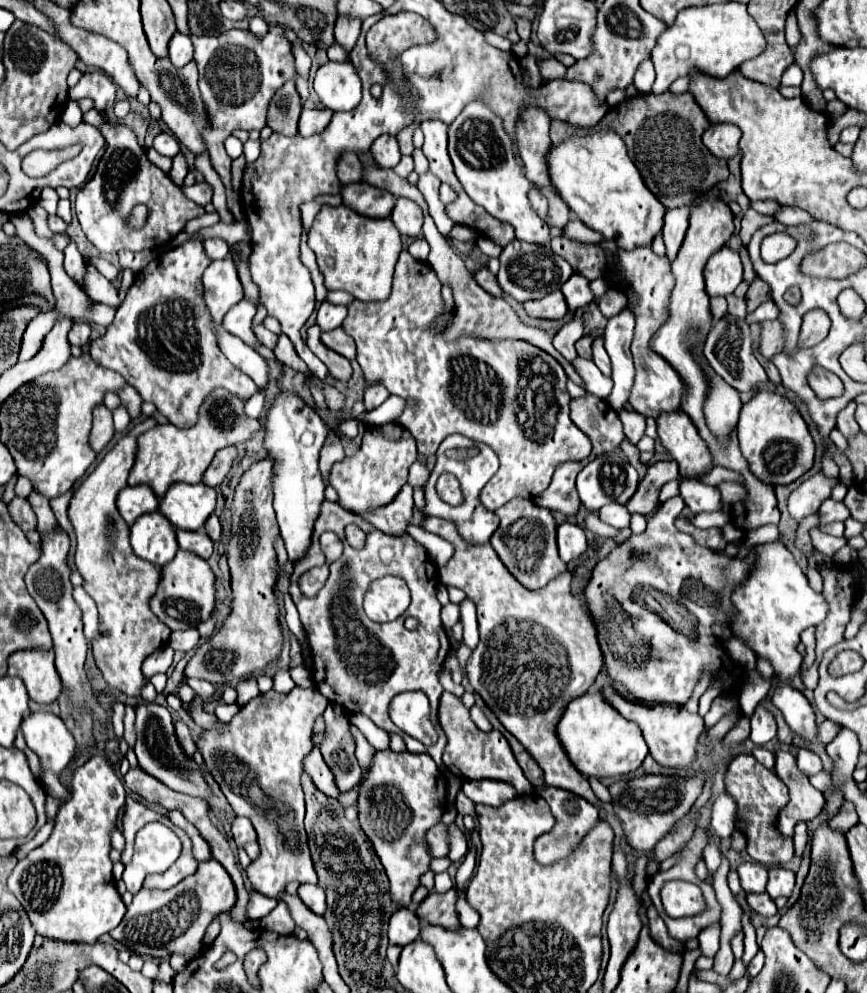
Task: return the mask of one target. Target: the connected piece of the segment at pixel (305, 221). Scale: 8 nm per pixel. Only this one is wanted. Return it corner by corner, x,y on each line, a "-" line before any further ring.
326,194
326,196
318,196
318,198
312,200
312,202
302,204
302,206
300,206
300,212
302,212
302,228
304,228
304,230
310,230
312,222
314,222
314,216
318,214
318,210
320,210
322,204
338,206
338,204
342,204
342,200
340,200
340,196
328,196
328,194

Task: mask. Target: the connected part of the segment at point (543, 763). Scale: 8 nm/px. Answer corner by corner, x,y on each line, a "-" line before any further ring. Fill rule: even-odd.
424,518
420,526
454,546
454,556
440,570
440,580
464,590
478,610
480,642
466,664
470,686
482,696
502,726
538,762
548,786
566,788
594,806
600,806
588,780
570,764
556,738
556,724
562,718
564,708
568,702
588,692
604,664
584,590
572,594
570,576
560,576
542,590
528,590
506,570
488,542
486,546
462,542
454,522
446,522
444,518
-
510,620
516,622
520,630
516,630
-
524,624
530,624
532,632
524,632
-
494,638
498,638
498,642
488,644

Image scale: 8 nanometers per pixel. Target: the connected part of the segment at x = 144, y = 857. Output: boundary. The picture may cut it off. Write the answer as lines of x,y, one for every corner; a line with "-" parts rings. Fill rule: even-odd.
152,822
146,824
136,834
134,844
134,860
126,866
122,880
128,892
136,894
142,888
142,882
148,874
168,870
180,854
180,840
178,836
164,824

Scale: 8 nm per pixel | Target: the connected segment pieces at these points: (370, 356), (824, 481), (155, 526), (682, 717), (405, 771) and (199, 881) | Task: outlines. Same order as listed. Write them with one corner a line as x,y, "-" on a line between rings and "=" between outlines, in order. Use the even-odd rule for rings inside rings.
402,252
402,254
400,254
400,260
398,260
398,264
396,264
396,272
394,272
392,294
390,294
384,302
360,302
360,300
352,300
352,302
348,304
348,316
346,316
346,320
342,322
342,328
344,328
344,332
348,332
348,336
354,338
354,342
356,342
356,346
358,346
358,358
356,358
356,360
360,362
360,366
362,366
362,370
364,370
364,376
366,376
368,384
374,384
374,382
380,382
380,380
382,380
382,384
388,388
390,394
402,396
404,400
412,398
412,400
418,402
416,408
406,406
406,410
404,410
404,414
400,416
398,422
400,422
406,430
410,430
410,434
412,434
414,440
418,442
418,452
420,452
424,458
428,458
430,454
434,454
434,452
438,450
440,442
442,442
446,436
454,434
454,432
464,434
464,436
468,436
468,438
472,438
474,442
484,442
484,444
488,444
488,446
496,452
496,456
498,456
498,460
500,460
498,474
492,476
492,480
482,488
482,494
480,494
480,500
482,500
482,504
484,504
488,510
500,508
500,506
506,504
510,498
518,498
518,496
520,496
520,498
536,498
540,492
544,492
544,490
550,486
550,478
552,478
552,474
554,474
554,470
556,470
558,464
568,462
568,460
582,460
582,458
586,458
586,456
592,452
590,440
586,438
586,434
582,434
582,430
578,430
578,428
574,426
574,422
572,422
570,416
568,416
568,414
570,414
570,410
568,410
570,396
568,396
568,390
566,390
566,374
564,374
562,366
560,366
550,354
546,354
544,350
540,350
540,348
536,348
536,346
532,346
532,344
528,344
528,342
522,342
522,340
498,340
498,342
492,342
492,340
478,340
478,338
460,338
460,340
456,340
456,342
446,342
446,340
442,340
440,334
444,332
444,328
440,328
440,330
432,330
432,328
430,328
430,324
444,312
440,288
442,288
442,284
440,284
436,272
432,270
432,266
430,266
428,262
420,262
420,260
412,258
408,252
-
466,356
476,358
478,362
484,362
484,364
488,364
488,366
468,366
=
822,472
810,476
808,480
804,480
788,498
788,510
790,516
798,522
800,518
804,518
806,514
812,514
818,510
818,506
830,498
832,488
838,484
838,478
826,478
=
156,510
142,514
130,528
130,544
138,558
156,566
168,564
178,550
174,526
=
610,682
604,684
600,694
626,720
632,720
642,728
644,740
646,740
646,744
650,748
650,754
658,764
668,766
674,772
680,772
682,768
690,766
690,762
694,760
694,754
696,754
698,736
704,730
704,720
702,720
700,714
692,714
684,706
646,706
646,704
640,704
640,702
630,702
626,698
622,698
620,694
616,694
=
380,750
374,754
372,764
366,772
366,778
358,786
358,820
372,842
376,856
380,858
384,872
390,880
390,896
400,906
408,906
414,890
420,886
420,876
428,872
430,854
426,850
426,832
440,822
442,812
446,810
446,784
436,768
434,760
428,754
412,754
412,752
394,752
=
206,860
198,866
194,876
184,878
178,886
168,890
146,890
142,888
132,904
124,920
110,932
110,936
132,952
142,956
166,958
172,952
182,952
188,960
198,956
202,950
202,938
206,926
220,912
228,912
236,904
236,892
230,876
216,860

